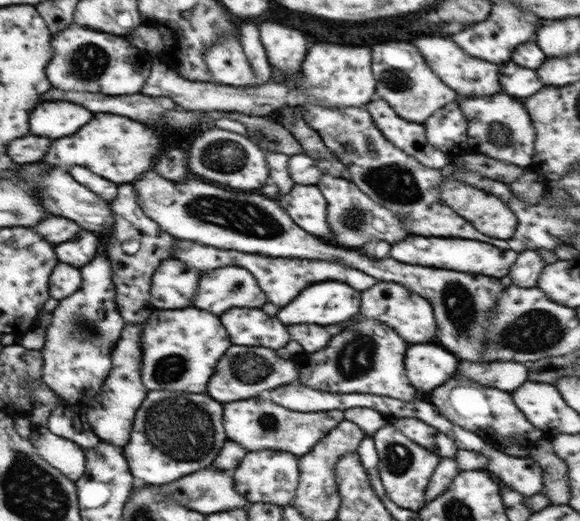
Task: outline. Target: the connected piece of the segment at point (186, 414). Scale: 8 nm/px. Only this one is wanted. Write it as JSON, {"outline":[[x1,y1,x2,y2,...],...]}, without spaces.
{"outline":[[148,391,144,402,136,412,130,442,124,446,126,460,130,462,130,468,134,468,136,481,162,486,189,475,190,472,211,467,227,439,222,418,223,403,205,393]]}

